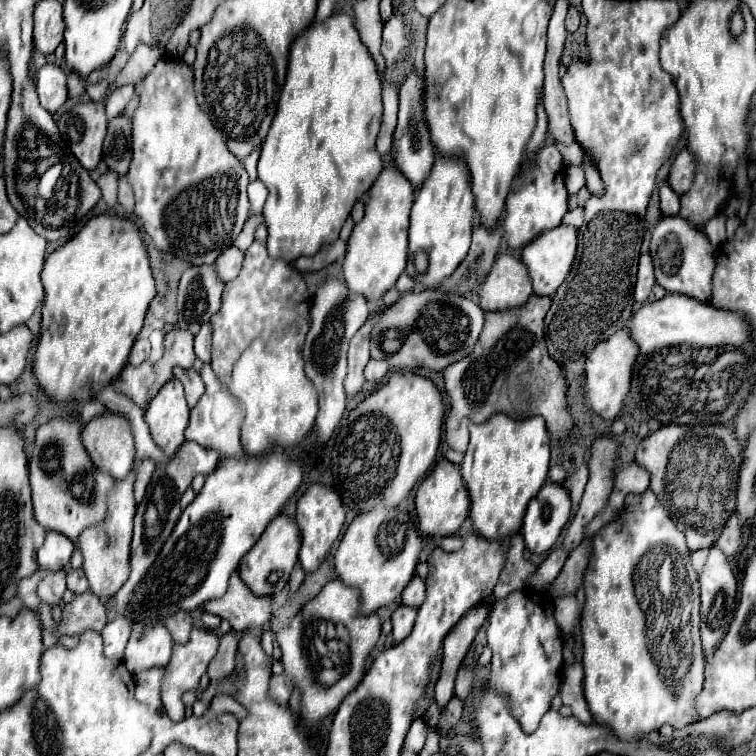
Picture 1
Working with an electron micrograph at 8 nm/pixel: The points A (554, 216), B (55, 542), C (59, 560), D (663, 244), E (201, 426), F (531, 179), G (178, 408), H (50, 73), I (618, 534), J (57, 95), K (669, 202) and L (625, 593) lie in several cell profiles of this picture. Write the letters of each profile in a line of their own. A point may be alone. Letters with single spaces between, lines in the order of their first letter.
A F
B C
D
E
G
H J
I L
K

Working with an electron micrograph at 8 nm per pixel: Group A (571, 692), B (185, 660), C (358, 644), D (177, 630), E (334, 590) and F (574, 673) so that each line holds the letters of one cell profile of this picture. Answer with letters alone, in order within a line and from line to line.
A F
B
C E
D

